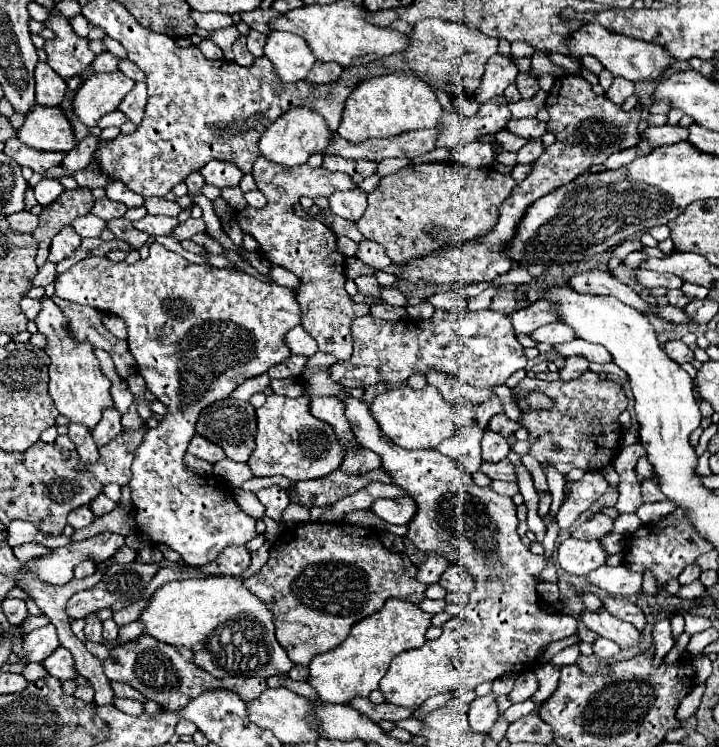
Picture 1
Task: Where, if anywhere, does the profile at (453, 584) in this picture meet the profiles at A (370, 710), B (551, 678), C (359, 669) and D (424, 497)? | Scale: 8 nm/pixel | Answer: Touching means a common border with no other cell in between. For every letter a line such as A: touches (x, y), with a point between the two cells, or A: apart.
A: apart
B: apart
C: apart
D: touches (468, 572)

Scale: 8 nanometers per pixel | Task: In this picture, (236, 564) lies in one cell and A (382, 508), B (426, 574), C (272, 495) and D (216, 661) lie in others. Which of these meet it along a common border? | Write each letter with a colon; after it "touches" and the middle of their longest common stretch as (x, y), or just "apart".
A: apart
B: apart
C: apart
D: touches (217, 575)

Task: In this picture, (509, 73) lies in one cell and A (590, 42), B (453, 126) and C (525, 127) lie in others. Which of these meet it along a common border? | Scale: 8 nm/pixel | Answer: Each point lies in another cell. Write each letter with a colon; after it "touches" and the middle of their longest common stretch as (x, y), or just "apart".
A: apart
B: touches (491, 100)
C: apart

